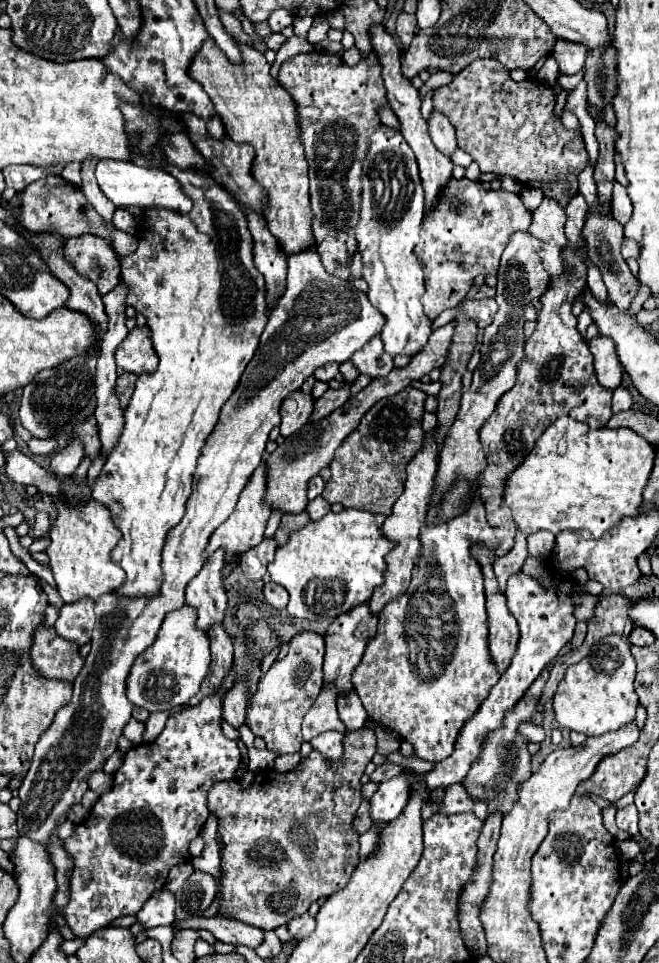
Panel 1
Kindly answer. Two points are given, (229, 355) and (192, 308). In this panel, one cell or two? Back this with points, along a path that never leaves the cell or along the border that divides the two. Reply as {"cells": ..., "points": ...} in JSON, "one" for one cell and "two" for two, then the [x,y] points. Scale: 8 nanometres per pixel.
{"cells":"one","points":[[214,329]]}

